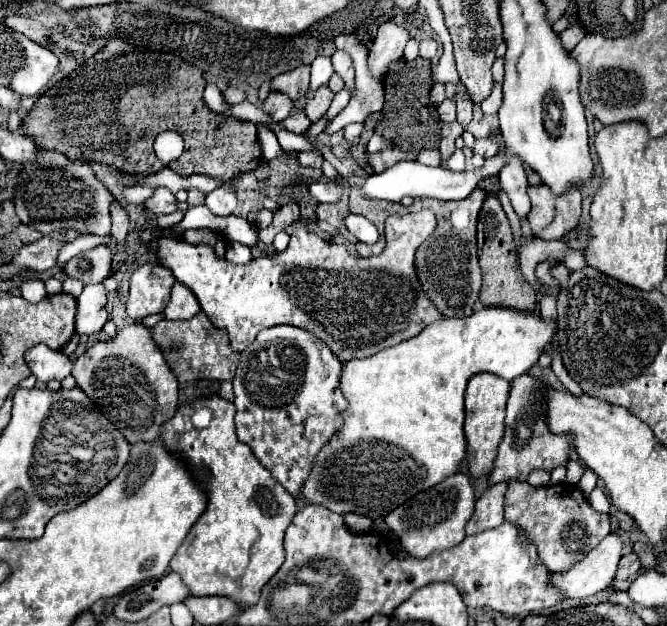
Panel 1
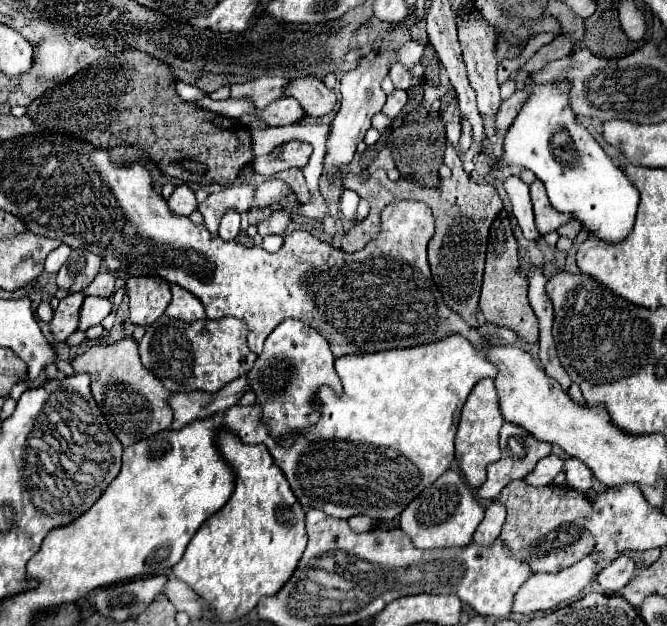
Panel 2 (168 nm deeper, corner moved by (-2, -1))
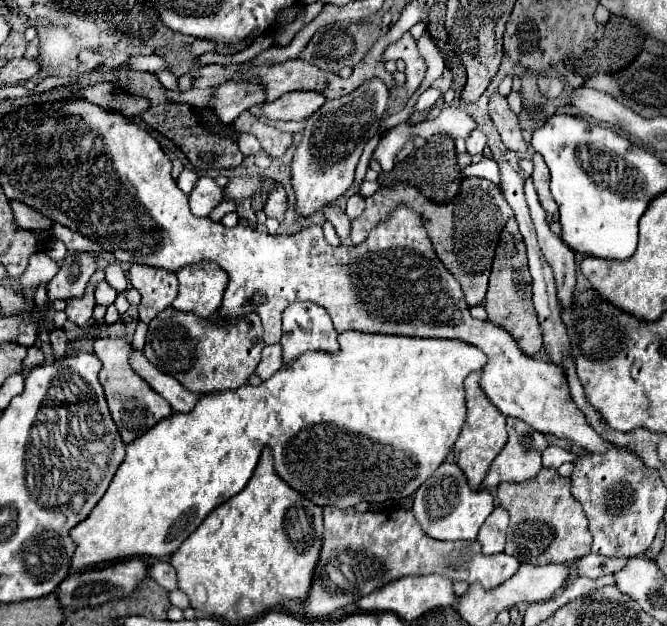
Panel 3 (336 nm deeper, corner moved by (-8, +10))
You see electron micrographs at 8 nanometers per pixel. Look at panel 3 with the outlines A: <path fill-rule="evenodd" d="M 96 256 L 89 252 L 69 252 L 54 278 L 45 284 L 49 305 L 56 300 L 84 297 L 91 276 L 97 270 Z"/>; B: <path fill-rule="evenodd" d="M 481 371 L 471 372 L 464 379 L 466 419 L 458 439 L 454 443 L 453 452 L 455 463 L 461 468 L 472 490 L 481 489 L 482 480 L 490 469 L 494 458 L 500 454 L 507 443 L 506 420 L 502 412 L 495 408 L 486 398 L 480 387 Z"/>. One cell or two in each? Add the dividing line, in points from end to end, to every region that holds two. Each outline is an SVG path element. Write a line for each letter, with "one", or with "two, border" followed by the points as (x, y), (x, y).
A: one
B: one

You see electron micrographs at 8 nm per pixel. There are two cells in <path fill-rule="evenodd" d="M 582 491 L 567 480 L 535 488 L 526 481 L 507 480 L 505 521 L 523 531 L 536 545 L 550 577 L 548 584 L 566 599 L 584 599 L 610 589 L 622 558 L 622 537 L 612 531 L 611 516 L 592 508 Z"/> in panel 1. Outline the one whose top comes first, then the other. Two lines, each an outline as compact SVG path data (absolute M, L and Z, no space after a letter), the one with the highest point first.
M507 480L505 521L523 531L536 545L540 561L550 573L562 573L580 562L603 538L612 533L611 516L592 508L582 491L567 480L535 488L526 481Z
M613 531L603 538L594 549L590 550L584 559L569 567L569 570L562 573L550 573L548 584L553 586L553 589L557 590L557 594L565 600L575 598L584 599L588 598L588 596L594 596L594 594L603 592L605 589L610 589L618 563L623 555L622 541L622 537Z

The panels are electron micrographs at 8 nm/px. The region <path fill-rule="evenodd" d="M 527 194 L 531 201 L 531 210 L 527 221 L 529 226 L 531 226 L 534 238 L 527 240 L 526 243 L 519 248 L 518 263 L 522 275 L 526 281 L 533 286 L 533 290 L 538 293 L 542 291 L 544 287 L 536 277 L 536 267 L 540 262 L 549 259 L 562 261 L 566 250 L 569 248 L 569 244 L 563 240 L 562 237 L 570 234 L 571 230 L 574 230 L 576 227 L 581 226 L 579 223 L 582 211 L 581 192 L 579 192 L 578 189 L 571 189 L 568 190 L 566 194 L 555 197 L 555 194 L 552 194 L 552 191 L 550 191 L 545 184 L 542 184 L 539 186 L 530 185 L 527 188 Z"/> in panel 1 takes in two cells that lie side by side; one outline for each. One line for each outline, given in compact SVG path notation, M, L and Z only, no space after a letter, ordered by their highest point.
M545 184L530 185L527 194L531 201L527 221L534 238L559 240L581 226L582 203L578 189L568 190L566 194L555 197Z
M538 237L527 240L519 248L518 263L520 271L526 281L533 286L533 290L536 293L544 289L535 274L538 264L549 259L562 261L568 248L569 244L563 239L547 241Z

